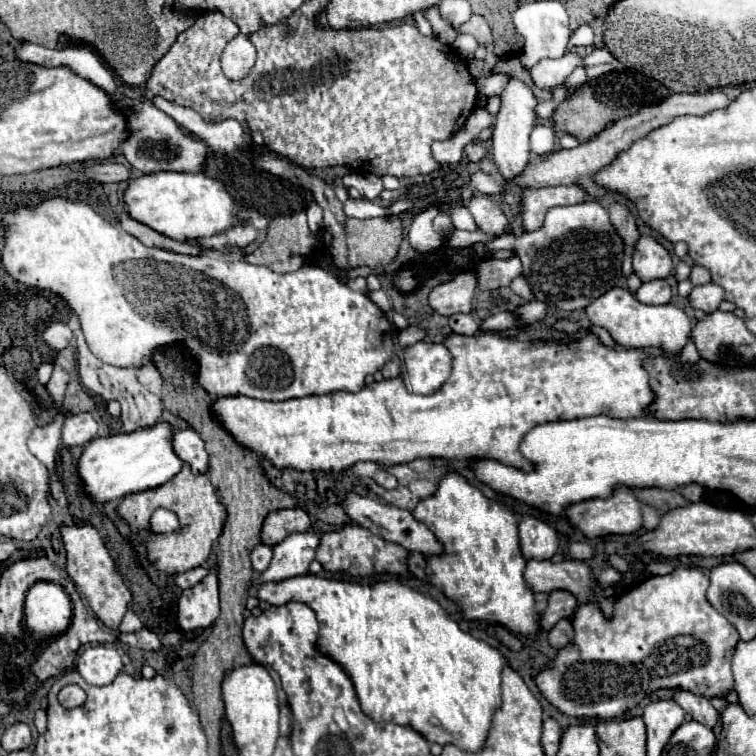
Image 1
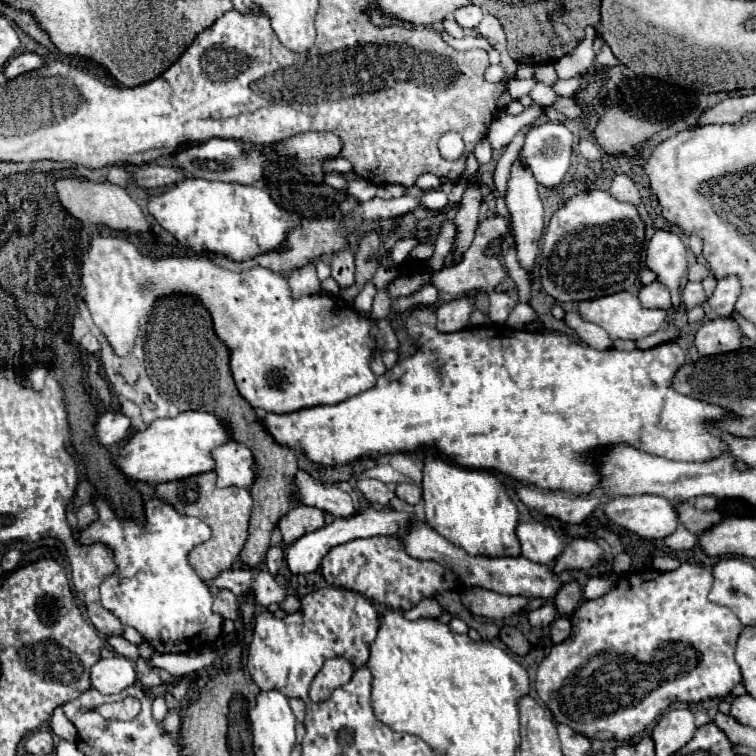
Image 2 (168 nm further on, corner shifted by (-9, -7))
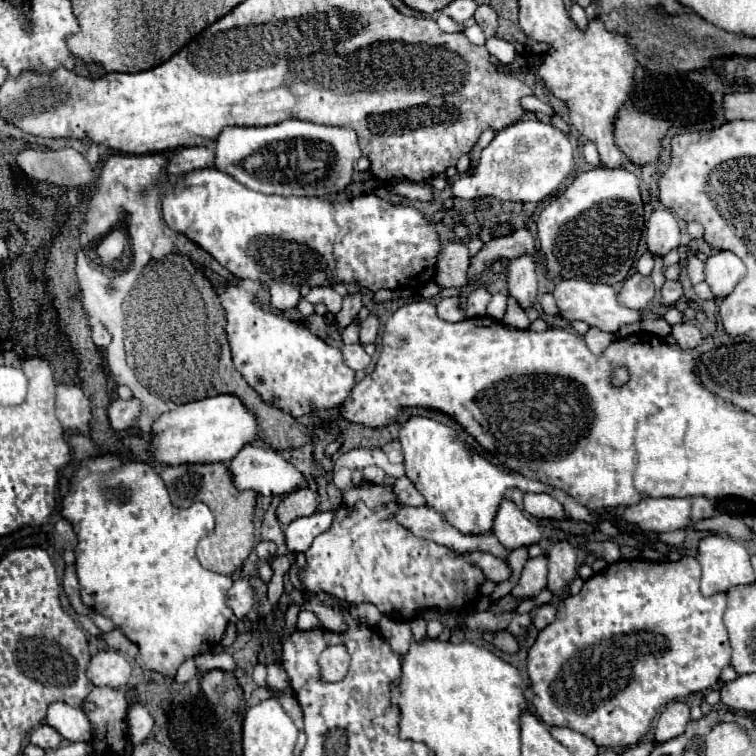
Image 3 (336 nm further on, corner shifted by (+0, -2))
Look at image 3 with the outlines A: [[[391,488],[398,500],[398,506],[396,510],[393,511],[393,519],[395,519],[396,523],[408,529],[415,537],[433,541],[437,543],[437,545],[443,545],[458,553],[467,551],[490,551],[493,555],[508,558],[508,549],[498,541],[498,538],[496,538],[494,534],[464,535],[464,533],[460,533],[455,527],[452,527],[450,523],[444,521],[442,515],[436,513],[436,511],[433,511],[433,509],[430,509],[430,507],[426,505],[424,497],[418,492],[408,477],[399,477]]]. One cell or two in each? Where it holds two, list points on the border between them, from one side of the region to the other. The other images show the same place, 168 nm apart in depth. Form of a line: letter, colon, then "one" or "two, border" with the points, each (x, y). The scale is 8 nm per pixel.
A: two, border (398, 504), (412, 505), (425, 505)

